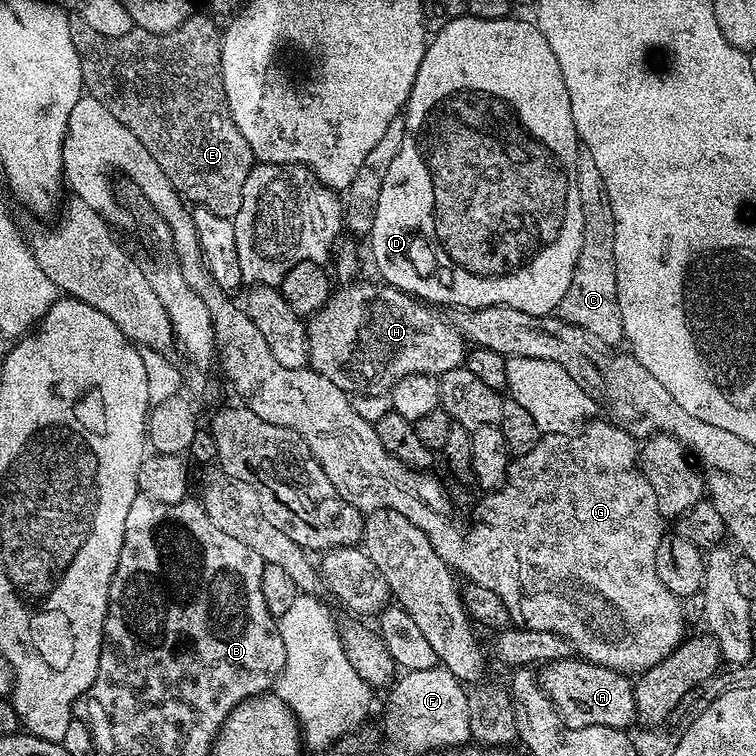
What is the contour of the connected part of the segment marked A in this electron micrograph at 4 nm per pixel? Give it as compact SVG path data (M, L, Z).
M583 658L551 660L540 669L542 669L538 673L540 689L551 700L560 714L560 719L569 728L619 728L624 730L629 727L627 724L631 720L637 719L634 684L627 675L615 672L612 668L607 668L601 664L592 664Z

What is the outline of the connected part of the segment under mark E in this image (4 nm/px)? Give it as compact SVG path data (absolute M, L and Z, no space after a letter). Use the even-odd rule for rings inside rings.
M82 14L69 15L68 25L74 50L78 50L84 92L98 98L102 106L152 150L158 166L162 166L185 201L214 210L214 214L222 214L222 218L232 221L242 206L242 190L246 178L254 170L254 157L246 138L242 138L233 122L224 98L224 79L220 76L221 25L216 25L208 16L193 14L182 22L182 26L169 32L157 34L133 27L126 34L118 34L118 38L98 34Z

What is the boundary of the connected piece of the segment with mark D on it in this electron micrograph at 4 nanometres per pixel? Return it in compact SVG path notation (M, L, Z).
M465 14L447 21L441 27L444 29L429 39L403 113L402 150L398 150L394 162L390 162L390 170L386 170L386 178L382 182L382 194L378 194L378 210L374 214L370 243L372 260L380 271L379 279L385 285L407 292L432 306L453 304L453 309L471 310L505 304L535 316L547 316L559 309L578 262L578 250L582 250L582 202L578 198L576 177L576 159L582 151L582 144L576 135L570 94L566 90L558 58L554 58L554 50L550 50L550 42L546 42L531 19L516 19L483 20Z

